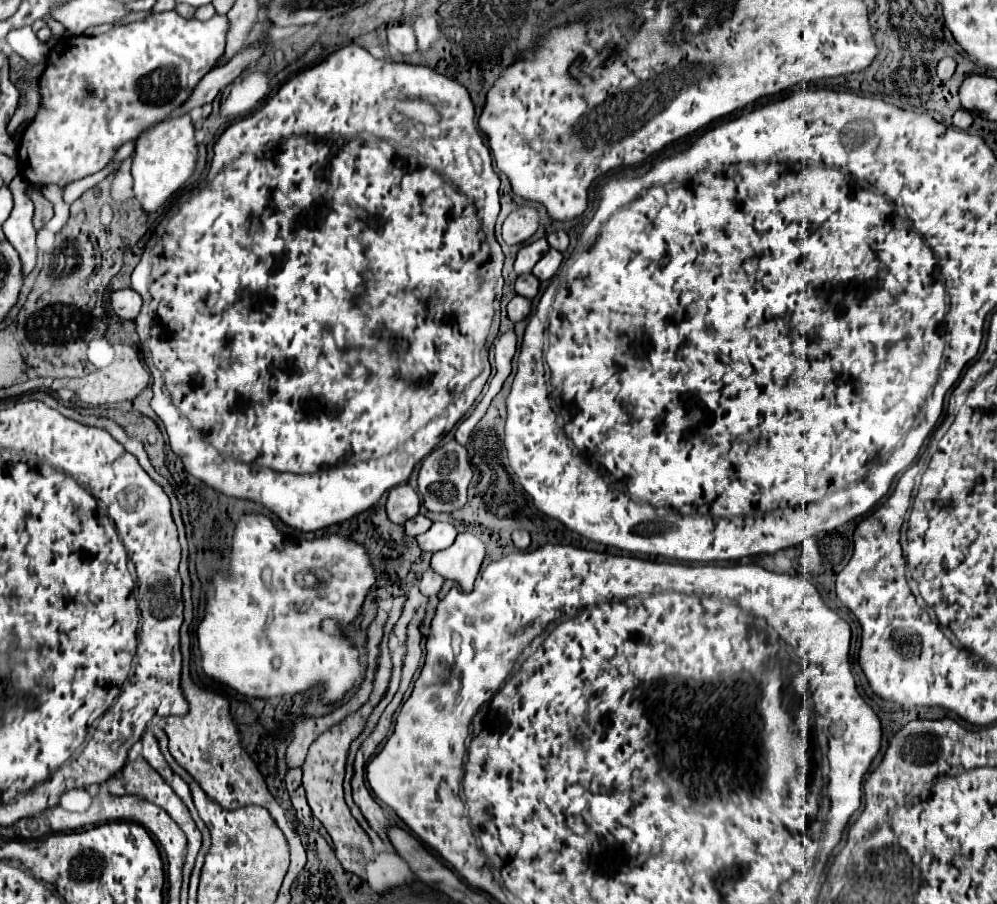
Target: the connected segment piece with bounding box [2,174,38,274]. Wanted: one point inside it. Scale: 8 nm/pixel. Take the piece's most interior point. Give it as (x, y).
(18, 228)

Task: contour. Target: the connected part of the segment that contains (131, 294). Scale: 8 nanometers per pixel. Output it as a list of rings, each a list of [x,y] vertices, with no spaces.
[[[124,288],[124,290],[114,290],[110,294],[110,304],[112,304],[112,310],[122,320],[134,320],[138,316],[138,312],[140,312],[142,298],[132,288]]]

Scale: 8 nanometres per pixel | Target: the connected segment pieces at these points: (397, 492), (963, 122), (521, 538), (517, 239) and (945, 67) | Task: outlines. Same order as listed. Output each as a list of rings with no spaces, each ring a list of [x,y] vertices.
[[[398,484],[390,490],[386,502],[386,512],[390,522],[404,524],[406,520],[414,518],[418,510],[420,510],[420,498],[408,484]]]
[[[958,110],[958,112],[954,114],[954,118],[952,118],[952,124],[954,124],[956,128],[960,128],[960,130],[966,130],[966,128],[972,124],[972,114],[966,112],[966,110]]]
[[[516,530],[512,532],[512,542],[518,550],[526,550],[530,546],[530,534],[526,530]]]
[[[530,206],[516,208],[502,224],[502,238],[506,244],[526,242],[538,228],[538,212]]]
[[[942,58],[938,64],[938,78],[948,80],[948,78],[952,78],[954,70],[956,70],[956,60],[954,58]]]

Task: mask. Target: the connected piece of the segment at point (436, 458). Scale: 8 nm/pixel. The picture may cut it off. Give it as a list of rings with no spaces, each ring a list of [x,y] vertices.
[[[450,440],[422,460],[418,474],[418,494],[422,498],[422,504],[430,512],[454,512],[466,504],[466,490],[470,480],[472,468],[468,462],[466,448],[460,446],[456,440]]]

